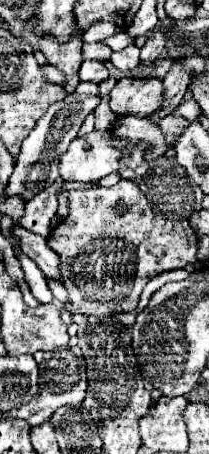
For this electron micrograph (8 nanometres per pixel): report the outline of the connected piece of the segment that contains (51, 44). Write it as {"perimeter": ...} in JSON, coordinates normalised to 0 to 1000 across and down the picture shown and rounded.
{"perimeter":[[[201,77],[182,86],[182,108],[220,121],[230,139],[316,161],[316,183],[306,183],[316,205],[344,205],[354,192],[373,187],[373,152],[402,130],[392,99],[402,90],[383,77],[354,77],[325,95],[268,95],[249,77]]]}

